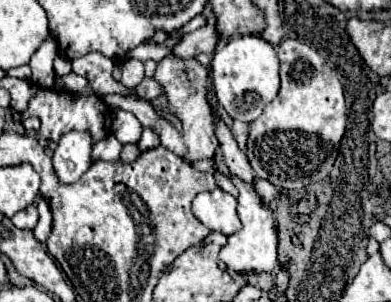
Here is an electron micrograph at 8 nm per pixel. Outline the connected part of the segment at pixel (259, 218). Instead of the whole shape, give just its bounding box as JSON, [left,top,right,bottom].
[219,178,279,272]

